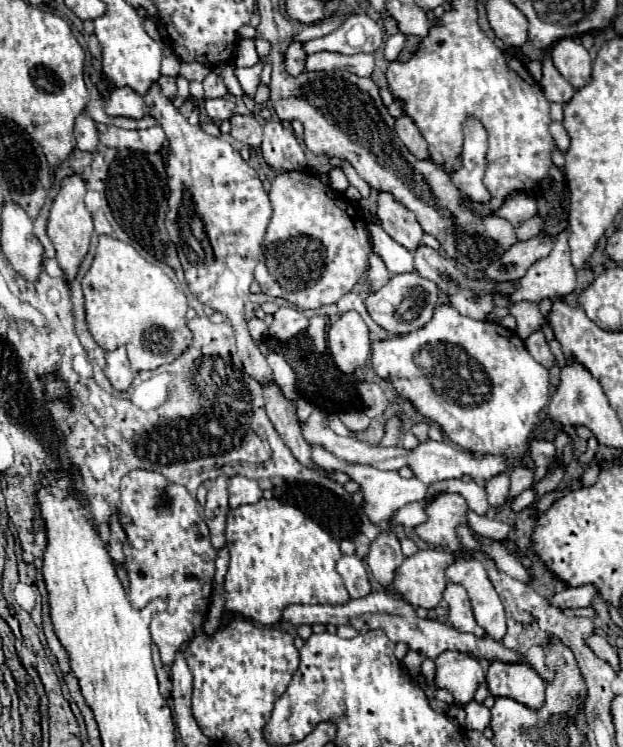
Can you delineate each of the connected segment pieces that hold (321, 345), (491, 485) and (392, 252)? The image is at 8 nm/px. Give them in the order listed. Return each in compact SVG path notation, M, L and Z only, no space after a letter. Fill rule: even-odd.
M313 317L311 321L309 321L309 327L307 327L307 333L311 335L311 339L313 339L313 345L315 345L315 349L319 351L319 353L325 353L327 351L327 343L325 343L325 325L327 325L327 321L325 321L325 317Z
M497 475L491 481L487 481L485 485L487 497L489 497L489 505L499 509L509 501L509 475Z
M377 223L369 225L369 233L373 239L373 251L385 261L387 269L391 273L403 273L403 271L413 271L413 253L395 243Z

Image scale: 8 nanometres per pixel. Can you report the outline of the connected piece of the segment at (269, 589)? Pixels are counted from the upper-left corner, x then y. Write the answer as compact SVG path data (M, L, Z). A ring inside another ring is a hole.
M261 499L253 505L241 505L227 513L227 547L229 547L229 571L225 577L225 609L241 613L243 617L261 625L275 625L281 621L281 611L291 603L323 603L345 605L349 593L335 571L335 563L341 559L339 545L323 531L313 519L293 505L283 505L277 499Z

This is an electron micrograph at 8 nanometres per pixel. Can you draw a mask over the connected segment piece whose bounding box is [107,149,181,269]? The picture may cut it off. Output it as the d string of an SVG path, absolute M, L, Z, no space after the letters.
M129 149L117 151L117 157L113 159L107 177L107 201L113 217L129 235L129 239L139 243L145 251L149 251L153 257L167 263L169 267L181 267L175 245L171 243L163 223L167 207L167 177L163 157L159 153L137 153Z

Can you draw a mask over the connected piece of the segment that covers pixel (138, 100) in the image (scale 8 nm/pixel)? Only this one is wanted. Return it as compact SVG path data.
M113 89L109 103L105 107L105 113L111 117L129 117L129 119L141 119L145 115L143 109L143 97L139 93L133 93L133 89Z

